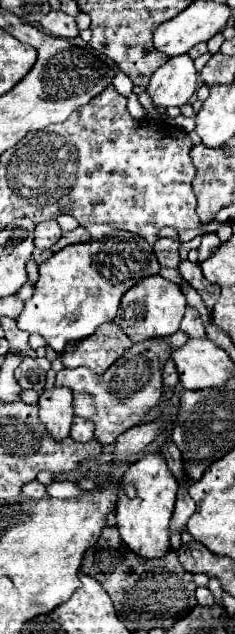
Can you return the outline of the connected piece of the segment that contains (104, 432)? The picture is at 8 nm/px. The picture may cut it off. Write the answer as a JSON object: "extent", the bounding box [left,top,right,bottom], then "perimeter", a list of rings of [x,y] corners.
{"extent":[55,332,187,444],"perimeter":[[[177,332],[167,340],[145,340],[143,344],[133,344],[105,374],[95,374],[89,368],[63,368],[57,372],[55,386],[67,386],[73,390],[75,416],[83,416],[95,424],[95,438],[101,444],[113,444],[119,434],[143,422],[145,414],[161,398],[163,382],[161,370],[171,354],[187,342],[185,332]]]}

